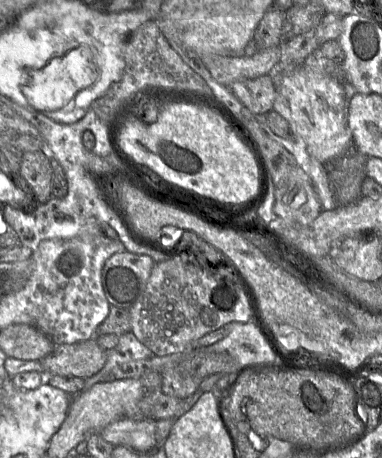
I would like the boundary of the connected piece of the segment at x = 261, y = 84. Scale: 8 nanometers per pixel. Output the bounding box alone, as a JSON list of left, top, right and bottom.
[229,76,276,115]

